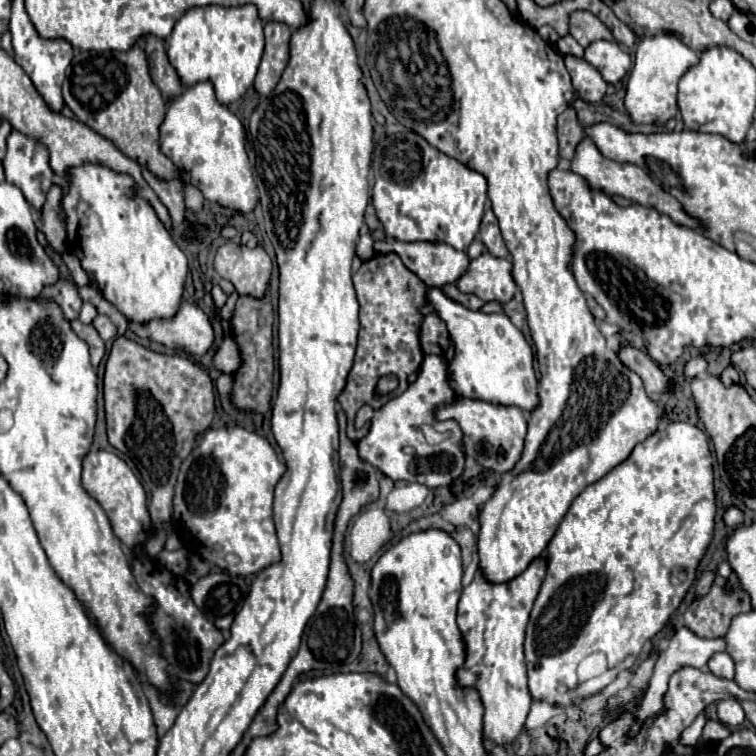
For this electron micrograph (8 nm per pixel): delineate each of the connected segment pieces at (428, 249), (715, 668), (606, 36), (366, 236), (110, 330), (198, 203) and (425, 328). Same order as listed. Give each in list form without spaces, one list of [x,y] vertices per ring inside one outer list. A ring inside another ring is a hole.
[[[376,242],[376,252],[398,252],[406,268],[432,288],[456,282],[468,268],[470,258],[448,244],[430,242]]]
[[[718,652],[708,660],[708,668],[712,674],[720,676],[720,678],[734,678],[734,662],[730,660],[730,656],[726,652]]]
[[[576,10],[570,14],[570,34],[578,40],[580,46],[590,46],[594,40],[614,40],[610,30],[586,10]]]
[[[364,226],[364,228],[360,230],[360,240],[358,240],[358,246],[356,246],[356,254],[358,254],[364,262],[366,262],[366,260],[370,260],[370,256],[374,256],[372,244],[374,244],[374,240],[372,240],[372,236],[370,236],[368,228]]]
[[[96,316],[94,320],[92,320],[92,326],[98,330],[98,334],[100,334],[100,338],[102,340],[112,340],[114,336],[116,336],[116,326],[112,324],[112,320],[108,318],[108,316]]]
[[[184,186],[184,196],[186,196],[186,208],[190,208],[192,212],[200,212],[202,204],[204,204],[204,196],[202,192],[198,192],[198,188],[194,186]]]
[[[426,314],[422,328],[420,328],[420,344],[424,354],[438,354],[448,350],[450,346],[450,334],[446,330],[446,324],[436,314]]]

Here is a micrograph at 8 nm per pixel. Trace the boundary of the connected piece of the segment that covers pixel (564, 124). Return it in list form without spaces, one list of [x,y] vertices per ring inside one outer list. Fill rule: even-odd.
[[[566,108],[560,116],[558,116],[558,144],[560,144],[560,158],[572,160],[574,150],[578,146],[578,142],[584,138],[584,128],[576,118],[574,108]]]

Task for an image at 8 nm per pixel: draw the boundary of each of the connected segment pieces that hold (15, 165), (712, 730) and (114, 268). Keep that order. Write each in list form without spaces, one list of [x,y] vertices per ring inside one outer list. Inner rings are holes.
[[[12,130],[8,138],[8,152],[2,164],[6,180],[18,186],[34,212],[40,214],[46,192],[50,190],[54,178],[54,172],[48,164],[46,148],[40,142]]]
[[[708,720],[706,726],[704,726],[702,740],[704,740],[704,742],[720,742],[720,740],[724,740],[728,734],[730,734],[730,730],[726,730],[724,724],[720,724],[720,722],[710,722],[710,720]]]
[[[82,164],[70,170],[70,186],[62,198],[62,208],[66,212],[68,242],[80,242],[82,252],[74,252],[88,278],[98,284],[102,296],[118,308],[130,322],[146,324],[154,318],[170,318],[178,312],[184,292],[184,282],[188,274],[188,260],[184,252],[176,246],[170,232],[158,220],[154,208],[136,196],[134,180],[126,174],[118,174],[100,164]]]

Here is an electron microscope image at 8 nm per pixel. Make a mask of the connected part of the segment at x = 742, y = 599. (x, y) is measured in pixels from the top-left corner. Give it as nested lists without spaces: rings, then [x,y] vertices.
[[[712,586],[706,596],[696,598],[684,614],[686,626],[702,638],[722,638],[728,632],[730,620],[740,612],[750,612],[750,596],[742,588],[724,590]]]

